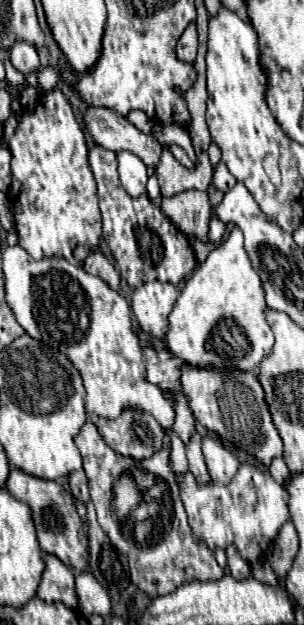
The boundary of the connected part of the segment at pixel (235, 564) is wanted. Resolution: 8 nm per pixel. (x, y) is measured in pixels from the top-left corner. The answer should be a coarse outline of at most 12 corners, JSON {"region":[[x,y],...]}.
{"region":[[234,546],[226,550],[228,568],[236,580],[250,576],[250,566],[240,558]]}

